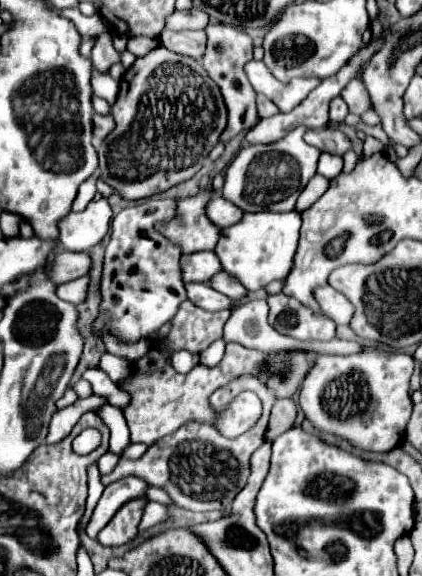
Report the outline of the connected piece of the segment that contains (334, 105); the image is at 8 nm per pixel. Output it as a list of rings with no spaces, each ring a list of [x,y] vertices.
[[[335,97],[331,101],[331,111],[329,111],[329,117],[331,117],[331,123],[341,123],[345,117],[347,117],[347,105],[341,97]]]

